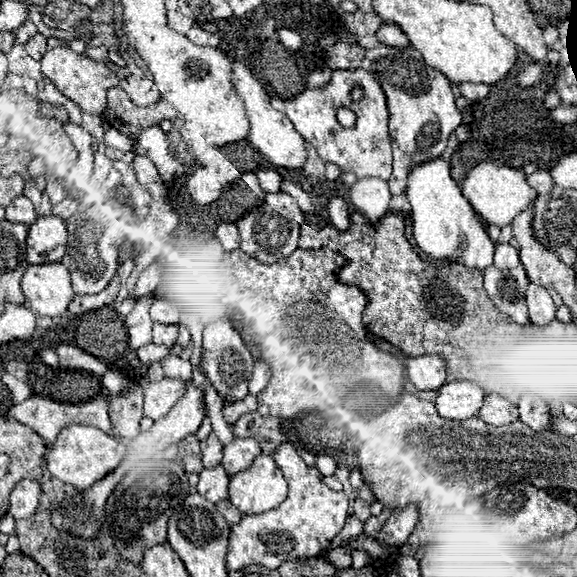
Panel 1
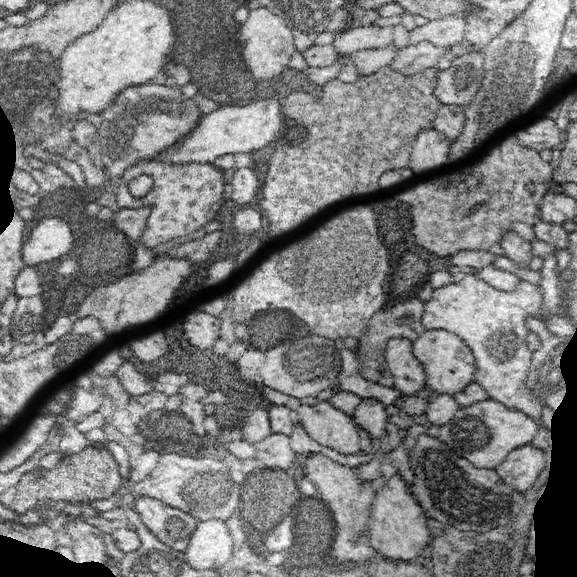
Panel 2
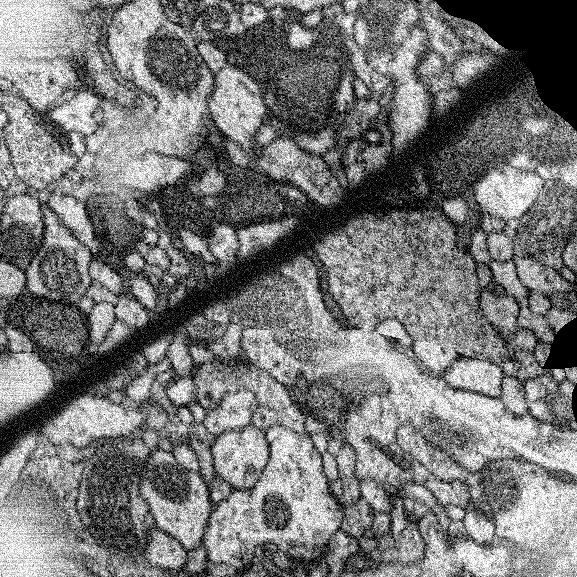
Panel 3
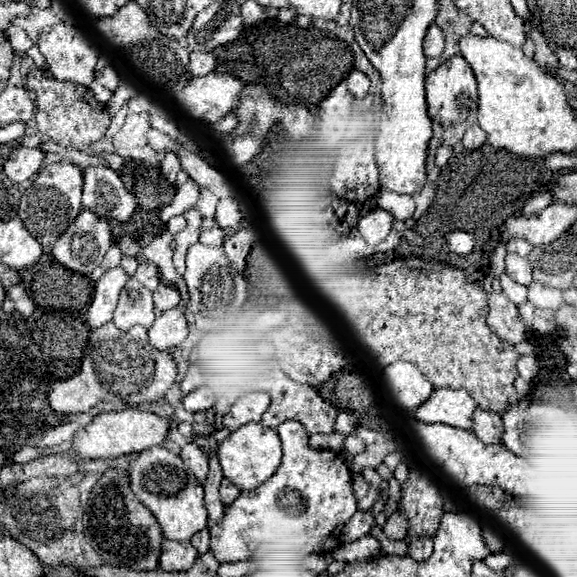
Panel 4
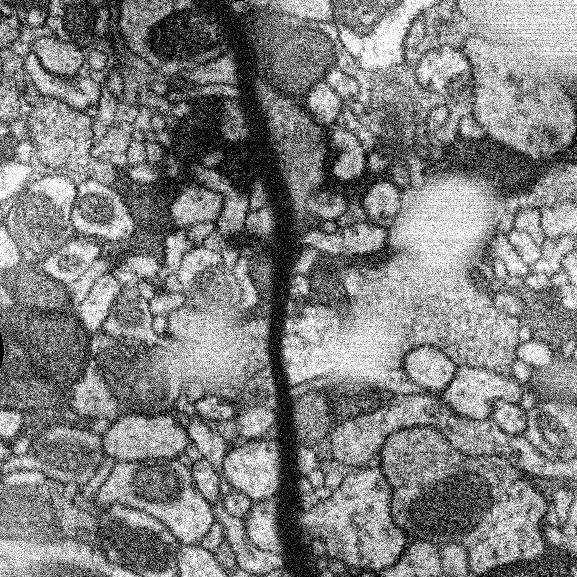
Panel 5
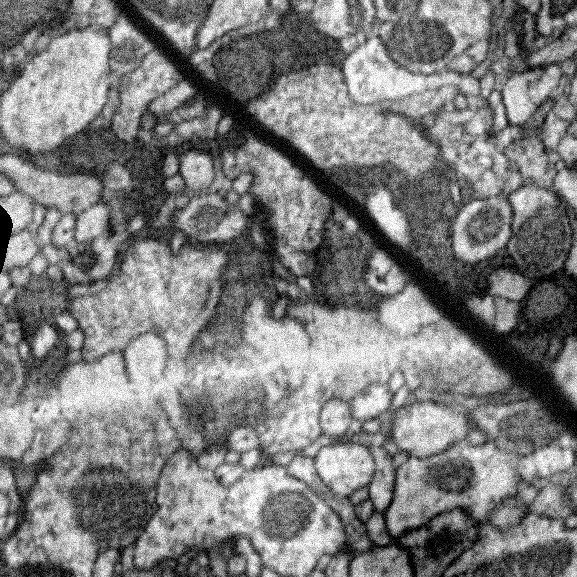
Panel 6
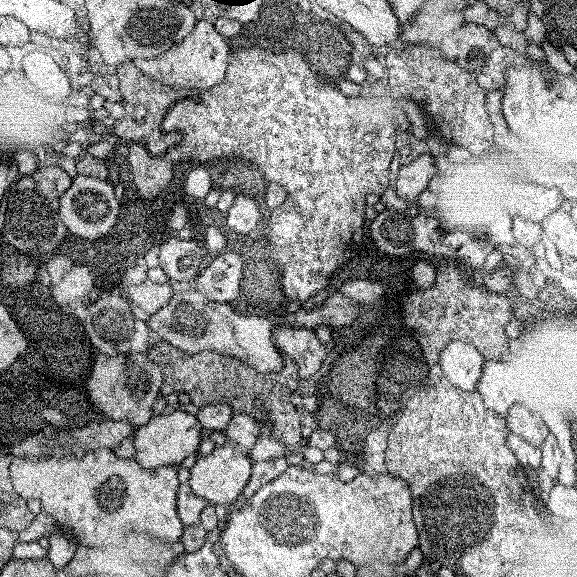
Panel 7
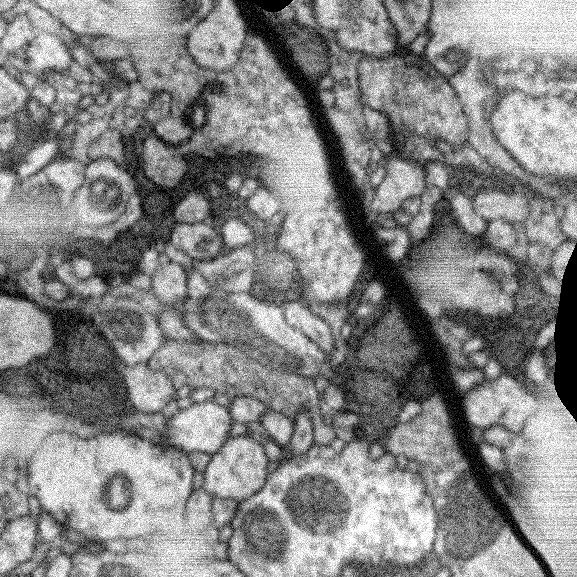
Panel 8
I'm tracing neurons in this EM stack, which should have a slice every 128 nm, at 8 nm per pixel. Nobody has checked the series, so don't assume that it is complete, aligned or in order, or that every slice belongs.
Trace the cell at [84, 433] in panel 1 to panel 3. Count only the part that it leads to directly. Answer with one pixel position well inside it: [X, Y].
[82, 419]

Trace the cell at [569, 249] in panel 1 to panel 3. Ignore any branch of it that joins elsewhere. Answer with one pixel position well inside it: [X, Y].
[541, 235]

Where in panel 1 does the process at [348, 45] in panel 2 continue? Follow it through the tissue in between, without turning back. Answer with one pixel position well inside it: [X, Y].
[543, 311]

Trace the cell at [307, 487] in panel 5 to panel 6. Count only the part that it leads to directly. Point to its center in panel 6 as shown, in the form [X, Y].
[249, 460]

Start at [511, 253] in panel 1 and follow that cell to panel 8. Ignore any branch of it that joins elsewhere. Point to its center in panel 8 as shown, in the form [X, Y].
[500, 234]

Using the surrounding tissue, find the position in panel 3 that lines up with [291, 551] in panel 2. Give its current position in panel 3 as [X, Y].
[63, 369]

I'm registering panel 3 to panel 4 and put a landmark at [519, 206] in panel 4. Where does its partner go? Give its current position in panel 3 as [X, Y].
[494, 169]

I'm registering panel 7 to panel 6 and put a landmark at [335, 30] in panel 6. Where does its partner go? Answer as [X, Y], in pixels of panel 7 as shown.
[243, 19]

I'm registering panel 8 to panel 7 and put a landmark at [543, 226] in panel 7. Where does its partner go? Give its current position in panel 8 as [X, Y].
[527, 235]

